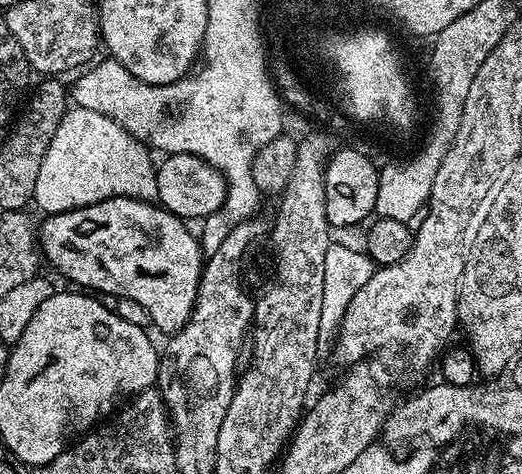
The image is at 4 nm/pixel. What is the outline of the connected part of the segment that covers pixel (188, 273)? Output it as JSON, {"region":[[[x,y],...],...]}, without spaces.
{"region":[[[118,196],[117,198],[109,198],[108,200],[102,200],[96,204],[90,204],[84,208],[75,208],[72,212],[53,212],[46,217],[47,220],[42,225],[41,223],[37,228],[37,239],[39,241],[39,247],[41,249],[41,256],[44,261],[47,260],[64,276],[67,280],[72,280],[72,285],[78,286],[83,290],[90,290],[92,293],[103,293],[108,298],[132,299],[137,302],[138,305],[143,306],[148,312],[148,318],[152,325],[159,327],[161,331],[167,332],[166,334],[174,334],[180,332],[185,326],[185,322],[191,316],[191,311],[195,305],[195,299],[197,298],[197,290],[199,289],[199,279],[203,273],[203,265],[205,263],[205,257],[203,255],[203,249],[199,246],[196,233],[190,232],[188,221],[183,220],[179,216],[175,216],[166,209],[160,207],[158,203],[149,200],[138,200],[137,198],[125,198],[124,196]]]}

